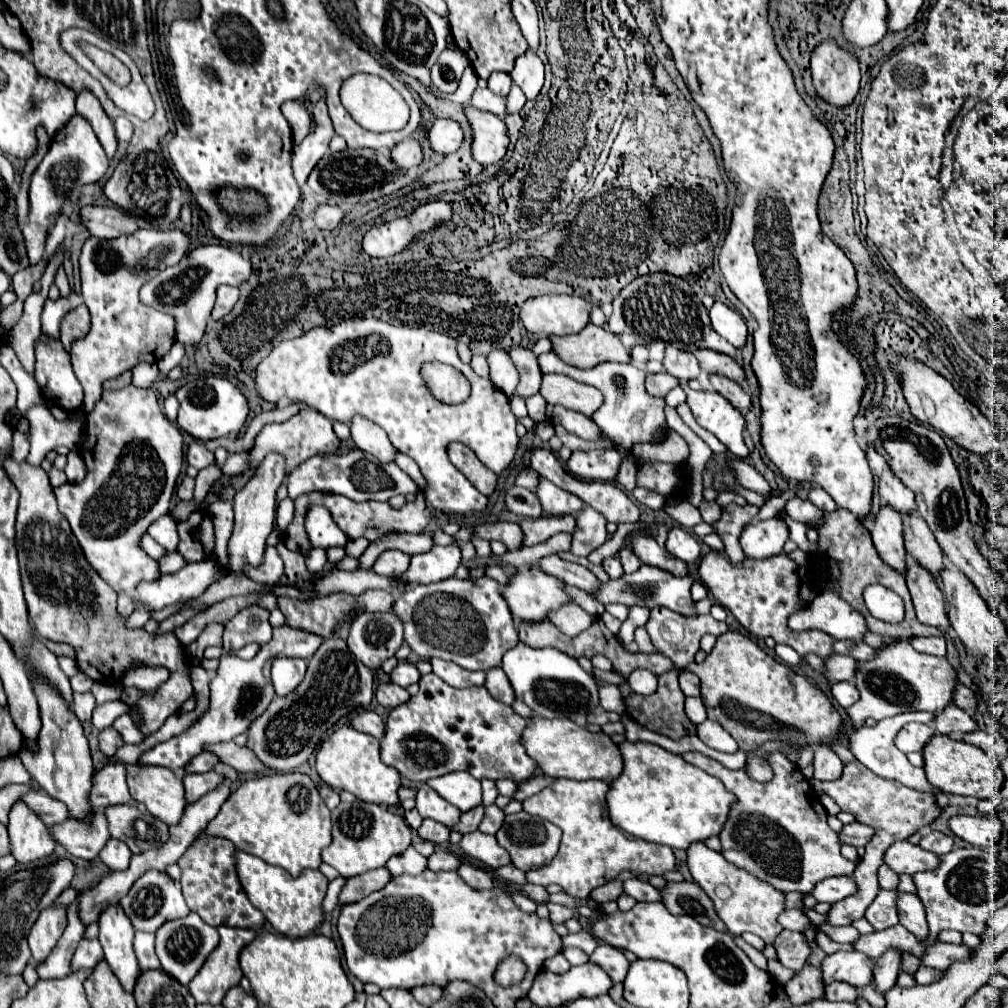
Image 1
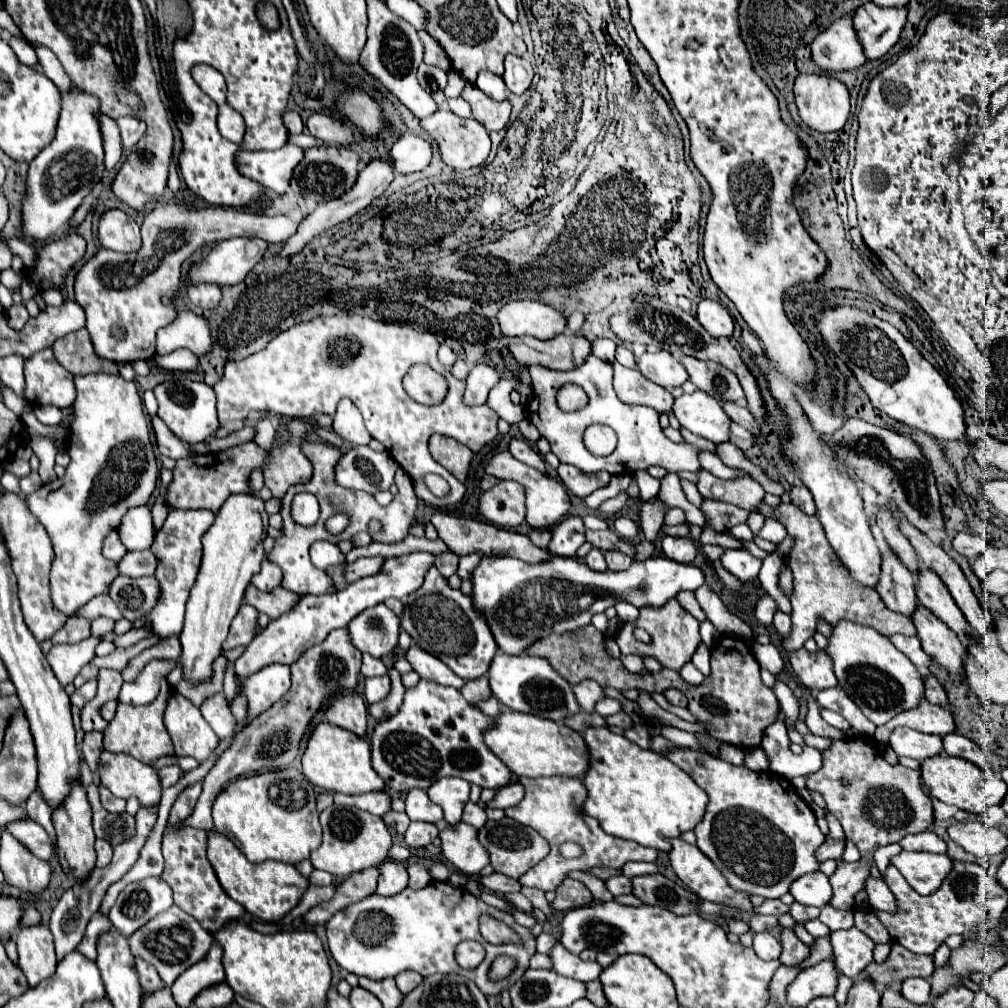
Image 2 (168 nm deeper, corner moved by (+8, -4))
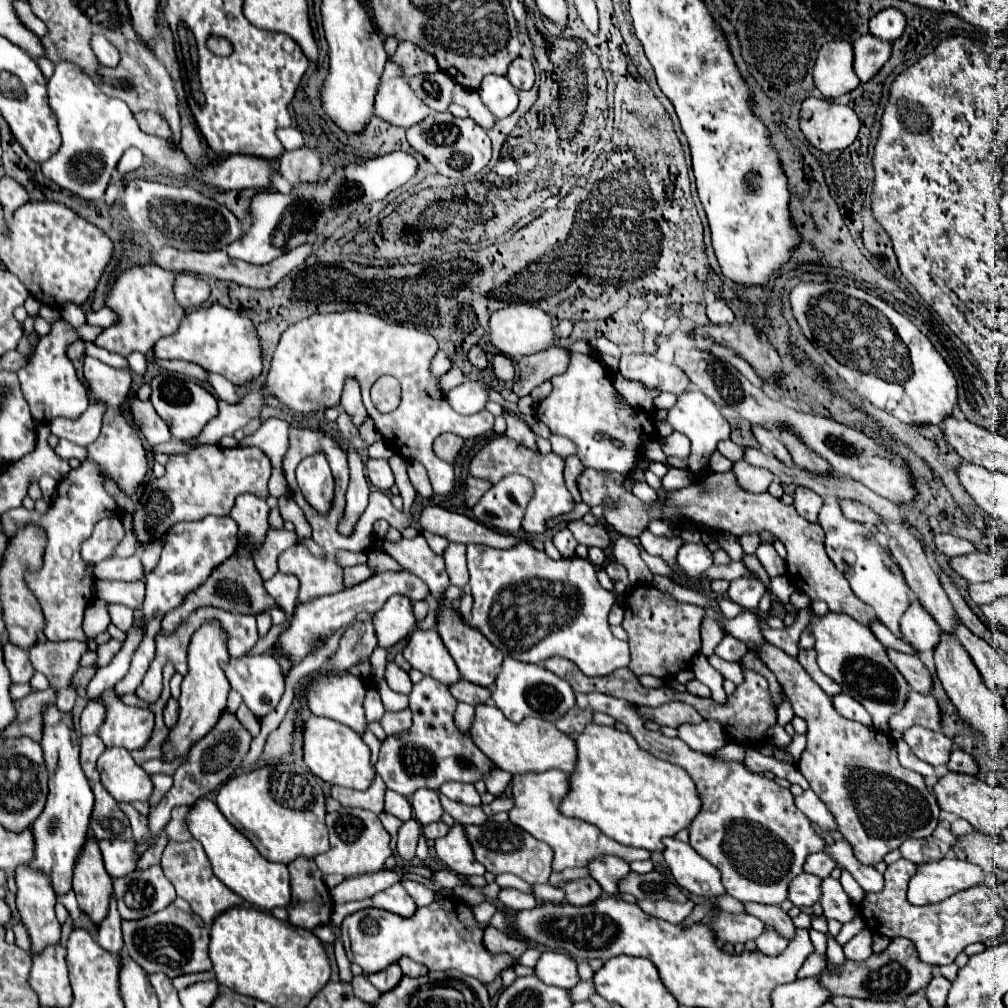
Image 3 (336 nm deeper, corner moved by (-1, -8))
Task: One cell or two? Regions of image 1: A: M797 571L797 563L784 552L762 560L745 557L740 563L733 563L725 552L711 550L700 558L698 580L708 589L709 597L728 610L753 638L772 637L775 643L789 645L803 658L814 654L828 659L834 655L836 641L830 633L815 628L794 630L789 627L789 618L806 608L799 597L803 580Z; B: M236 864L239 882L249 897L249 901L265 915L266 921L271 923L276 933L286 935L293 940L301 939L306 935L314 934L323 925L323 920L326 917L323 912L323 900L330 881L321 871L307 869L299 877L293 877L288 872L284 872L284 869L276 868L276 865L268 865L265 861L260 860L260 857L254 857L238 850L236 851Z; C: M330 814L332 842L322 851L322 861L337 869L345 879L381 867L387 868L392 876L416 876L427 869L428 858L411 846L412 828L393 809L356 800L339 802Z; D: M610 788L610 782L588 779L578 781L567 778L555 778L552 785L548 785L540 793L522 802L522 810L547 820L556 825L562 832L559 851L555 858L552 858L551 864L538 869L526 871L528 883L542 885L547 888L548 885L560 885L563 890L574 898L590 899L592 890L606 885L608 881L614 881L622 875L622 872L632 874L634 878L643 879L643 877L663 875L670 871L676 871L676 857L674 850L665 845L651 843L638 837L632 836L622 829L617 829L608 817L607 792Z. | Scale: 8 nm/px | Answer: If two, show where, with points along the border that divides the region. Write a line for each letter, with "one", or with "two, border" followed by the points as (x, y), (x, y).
A: one
B: one
C: two, border (410, 846), (403, 852), (392, 855), (384, 864), (385, 866)
D: one

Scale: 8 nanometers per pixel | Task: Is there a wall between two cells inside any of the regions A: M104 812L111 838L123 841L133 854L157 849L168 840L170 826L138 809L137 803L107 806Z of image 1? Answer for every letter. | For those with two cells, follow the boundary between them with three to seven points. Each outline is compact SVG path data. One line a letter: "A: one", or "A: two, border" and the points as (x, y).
A: one

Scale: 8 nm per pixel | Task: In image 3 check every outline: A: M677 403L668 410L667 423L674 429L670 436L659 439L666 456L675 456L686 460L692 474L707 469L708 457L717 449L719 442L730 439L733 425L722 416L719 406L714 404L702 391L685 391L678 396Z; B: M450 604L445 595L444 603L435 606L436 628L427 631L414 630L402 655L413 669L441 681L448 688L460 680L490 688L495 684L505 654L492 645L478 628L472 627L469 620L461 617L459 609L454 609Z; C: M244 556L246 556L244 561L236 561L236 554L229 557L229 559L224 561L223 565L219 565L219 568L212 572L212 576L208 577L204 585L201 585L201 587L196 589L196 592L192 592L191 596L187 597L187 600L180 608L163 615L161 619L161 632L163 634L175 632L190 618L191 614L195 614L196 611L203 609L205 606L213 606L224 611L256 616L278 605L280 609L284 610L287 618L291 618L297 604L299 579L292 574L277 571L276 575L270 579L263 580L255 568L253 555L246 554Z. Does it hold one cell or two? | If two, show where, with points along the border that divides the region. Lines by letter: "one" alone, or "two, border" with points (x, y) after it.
A: two, border (674, 430), (681, 432), (691, 443), (687, 460)
B: two, border (435, 629), (436, 635), (443, 642), (443, 646), (451, 657), (461, 679)
C: two, border (263, 580), (263, 588), (276, 605)

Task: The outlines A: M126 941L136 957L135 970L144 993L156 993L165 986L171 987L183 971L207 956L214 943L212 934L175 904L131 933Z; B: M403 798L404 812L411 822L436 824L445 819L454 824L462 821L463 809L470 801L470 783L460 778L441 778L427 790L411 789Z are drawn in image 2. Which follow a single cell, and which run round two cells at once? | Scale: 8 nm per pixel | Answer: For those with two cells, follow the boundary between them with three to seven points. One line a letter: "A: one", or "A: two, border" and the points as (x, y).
A: two, border (136, 958), (141, 957), (146, 960), (166, 985)
B: two, border (426, 790), (427, 795), (442, 810), (444, 818)

